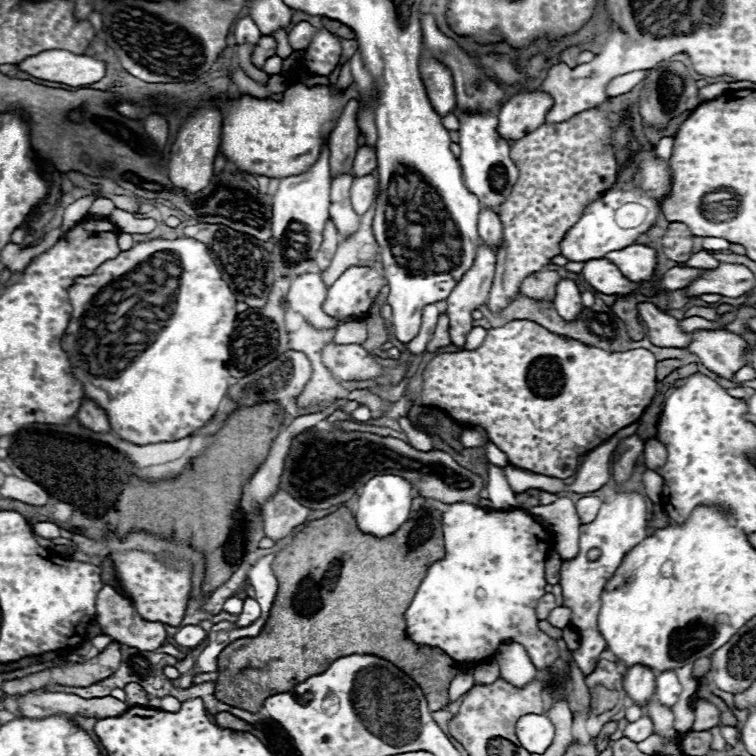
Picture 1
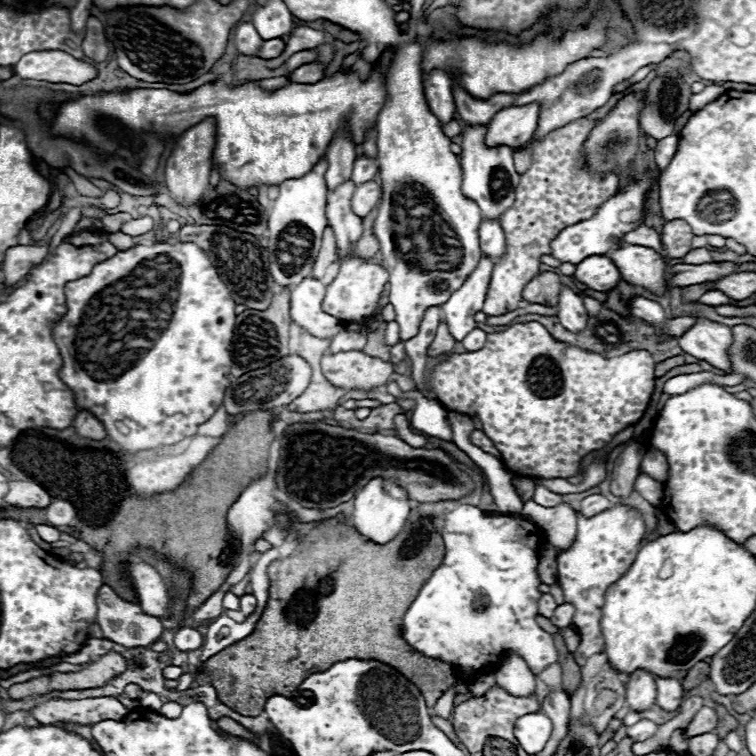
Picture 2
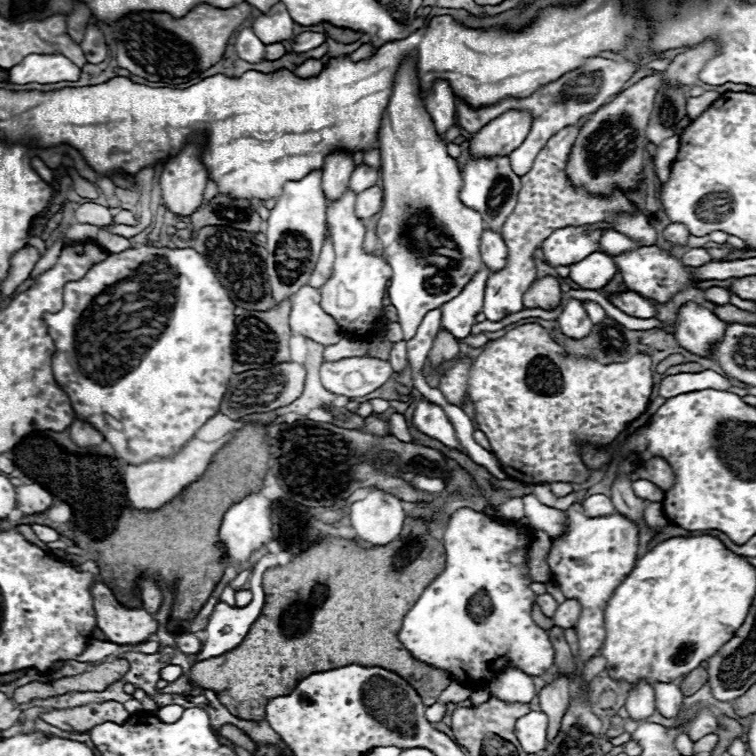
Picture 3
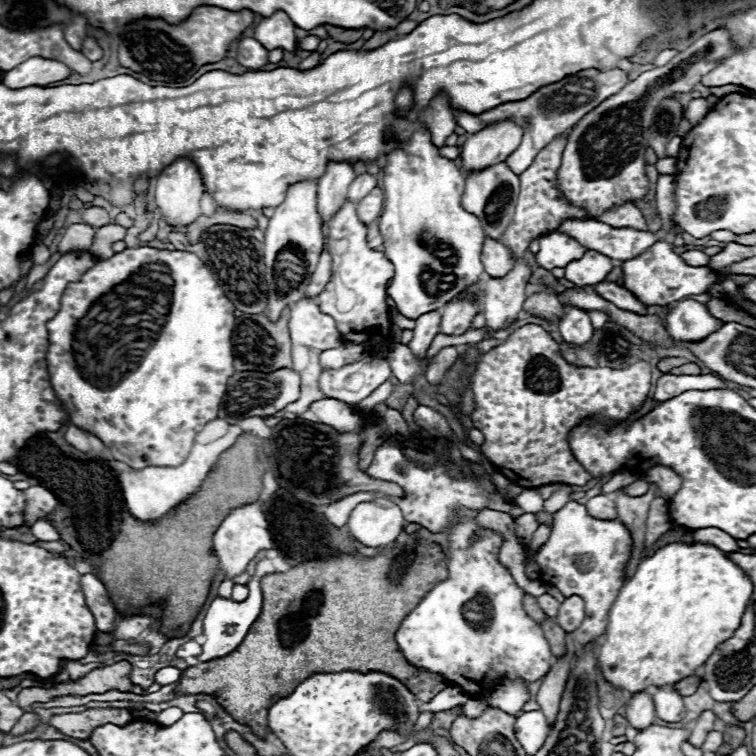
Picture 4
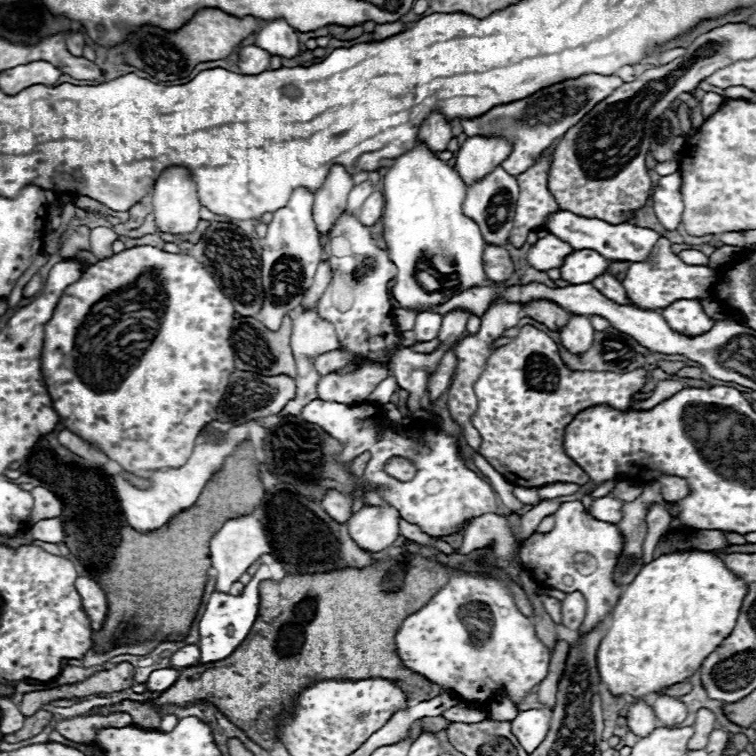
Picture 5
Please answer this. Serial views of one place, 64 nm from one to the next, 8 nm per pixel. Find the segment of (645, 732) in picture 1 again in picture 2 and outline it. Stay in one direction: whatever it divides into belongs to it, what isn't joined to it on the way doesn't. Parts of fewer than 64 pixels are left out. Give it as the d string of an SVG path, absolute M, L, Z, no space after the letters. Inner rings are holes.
M640 720L638 724L634 724L634 726L626 728L626 730L628 730L628 736L630 736L634 742L644 742L646 738L654 736L656 728L658 728L658 726L656 726L652 720Z

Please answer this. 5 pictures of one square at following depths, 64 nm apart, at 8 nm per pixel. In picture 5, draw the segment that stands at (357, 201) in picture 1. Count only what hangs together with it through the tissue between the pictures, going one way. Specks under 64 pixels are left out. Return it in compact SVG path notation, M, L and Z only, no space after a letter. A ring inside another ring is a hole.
M374 190L370 194L370 198L366 198L366 202L362 204L360 208L360 214L358 214L358 220L364 224L364 226L372 226L380 220L384 212L384 196L382 196L382 190Z

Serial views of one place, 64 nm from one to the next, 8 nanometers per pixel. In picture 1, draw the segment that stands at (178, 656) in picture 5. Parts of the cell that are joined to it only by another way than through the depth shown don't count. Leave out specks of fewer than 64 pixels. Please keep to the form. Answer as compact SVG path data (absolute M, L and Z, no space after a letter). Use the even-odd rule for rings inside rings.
M184 626L178 630L178 634L174 636L174 642L182 648L194 648L198 646L202 640L206 640L206 632L200 626Z

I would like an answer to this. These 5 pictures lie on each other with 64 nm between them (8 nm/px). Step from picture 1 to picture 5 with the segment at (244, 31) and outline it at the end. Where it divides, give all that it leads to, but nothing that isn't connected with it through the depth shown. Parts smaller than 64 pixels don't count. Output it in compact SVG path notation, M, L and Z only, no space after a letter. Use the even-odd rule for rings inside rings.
M248 44L240 48L238 66L244 74L260 74L270 68L270 54L256 44Z

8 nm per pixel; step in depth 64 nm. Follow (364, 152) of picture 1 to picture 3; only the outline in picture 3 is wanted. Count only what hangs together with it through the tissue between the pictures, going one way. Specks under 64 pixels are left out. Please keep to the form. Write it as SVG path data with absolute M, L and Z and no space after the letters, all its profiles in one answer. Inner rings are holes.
M360 164L360 166L354 168L354 174L350 178L350 188L358 194L358 192L374 186L378 182L378 178L380 178L378 170L374 170L374 168L366 166L366 164Z

